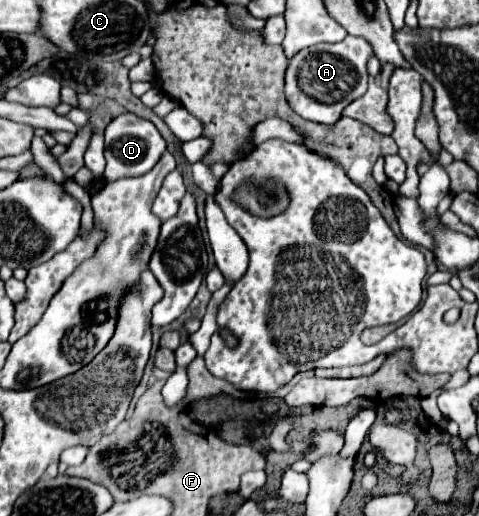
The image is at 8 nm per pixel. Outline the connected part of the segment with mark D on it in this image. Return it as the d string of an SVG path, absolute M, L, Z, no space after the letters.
M125 112L117 116L107 128L105 128L105 158L107 158L107 168L105 168L105 182L115 182L119 178L127 176L141 176L149 172L159 158L163 156L167 144L159 130L153 126L153 122L135 116L133 112Z

